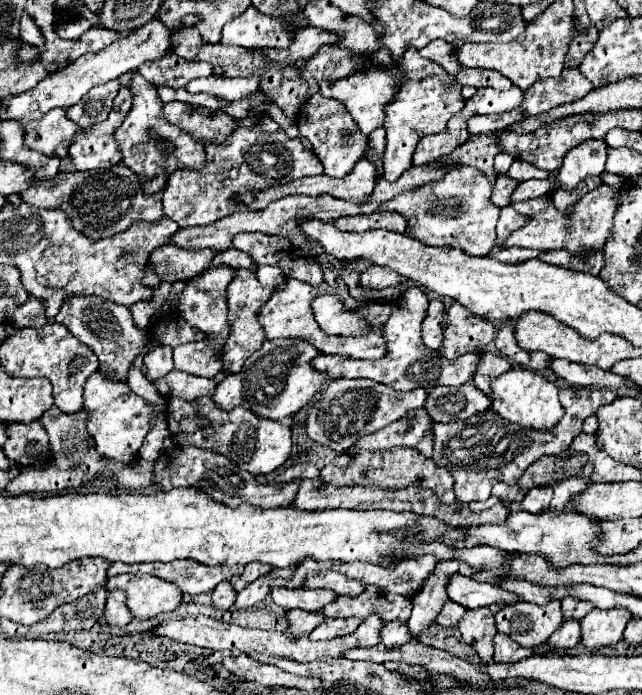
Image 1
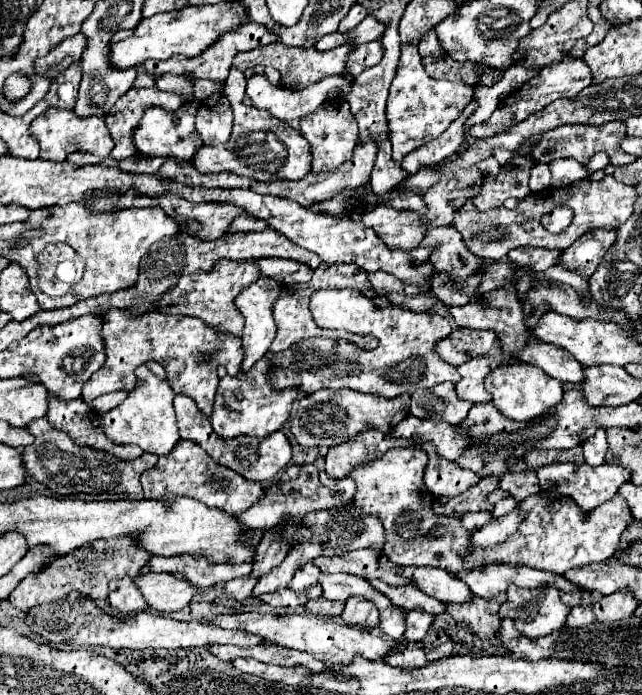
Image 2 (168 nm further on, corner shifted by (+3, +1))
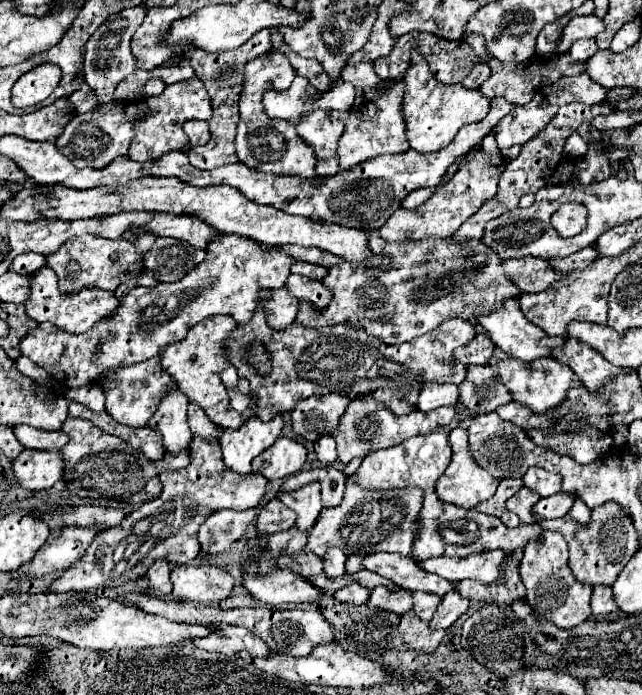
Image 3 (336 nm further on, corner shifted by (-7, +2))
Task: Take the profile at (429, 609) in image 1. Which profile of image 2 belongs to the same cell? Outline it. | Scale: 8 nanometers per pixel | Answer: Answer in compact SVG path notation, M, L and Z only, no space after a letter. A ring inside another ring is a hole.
M517 508L501 518L495 518L493 522L489 522L485 528L477 530L471 534L471 540L469 540L469 548L487 548L487 546L497 546L501 542L505 542L515 530L517 530L517 524L519 524L519 512Z

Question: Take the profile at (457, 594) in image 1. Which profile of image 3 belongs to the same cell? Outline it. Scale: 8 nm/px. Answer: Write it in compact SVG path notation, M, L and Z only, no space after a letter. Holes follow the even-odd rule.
M371 553L363 557L363 569L375 571L381 577L391 579L395 585L409 591L427 591L435 595L445 595L453 591L453 585L433 573L425 573L413 559L393 553Z

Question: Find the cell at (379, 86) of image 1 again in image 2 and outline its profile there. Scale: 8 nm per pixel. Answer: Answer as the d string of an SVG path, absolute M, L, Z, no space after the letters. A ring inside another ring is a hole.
M255 74L247 80L247 96L249 96L251 104L255 108L269 110L275 118L281 118L285 122L291 122L295 118L303 118L305 114L317 110L319 104L323 104L323 102L333 102L335 94L337 94L337 98L347 98L349 88L351 88L351 82L345 80L343 76L327 76L325 80L319 80L317 84L309 84L305 90L297 90L297 92L281 88L281 86L273 86L267 80L267 76L263 76L263 74Z

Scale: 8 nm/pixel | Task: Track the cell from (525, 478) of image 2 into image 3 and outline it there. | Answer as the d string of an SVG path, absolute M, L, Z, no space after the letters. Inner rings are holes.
M531 467L525 475L523 475L523 483L525 487L531 487L533 491L537 491L541 497L549 497L561 491L561 475L555 475L551 471L539 469L539 467Z

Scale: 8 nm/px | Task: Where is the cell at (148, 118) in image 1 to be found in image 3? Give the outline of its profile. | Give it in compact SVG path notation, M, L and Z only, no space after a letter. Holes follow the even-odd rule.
M187 121L185 123L185 133L191 141L191 147L195 145L205 145L209 141L209 123L207 121Z

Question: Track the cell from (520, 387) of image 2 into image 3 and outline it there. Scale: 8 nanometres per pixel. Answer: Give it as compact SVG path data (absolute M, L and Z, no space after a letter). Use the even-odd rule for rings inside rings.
M505 357L497 363L497 367L503 385L507 385L513 395L513 401L531 407L535 413L545 413L547 409L557 407L565 399L565 393L571 387L571 379L573 379L573 371L565 363L559 363L553 357L533 359L529 363L513 357Z

